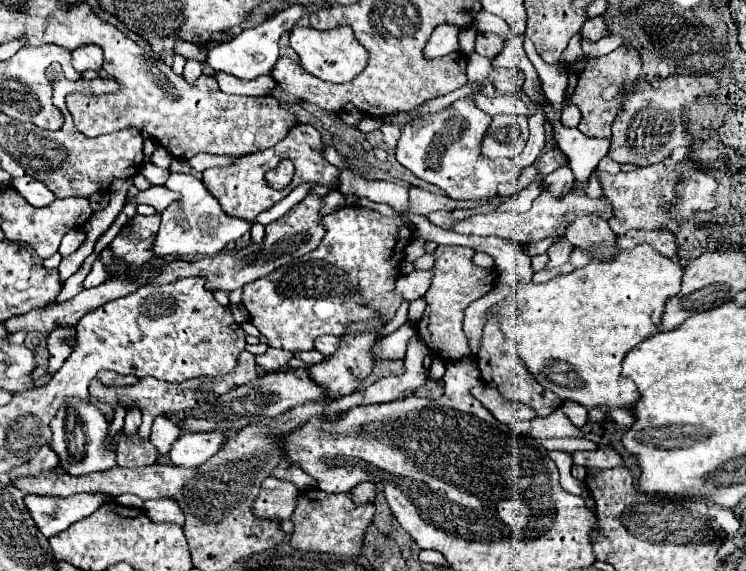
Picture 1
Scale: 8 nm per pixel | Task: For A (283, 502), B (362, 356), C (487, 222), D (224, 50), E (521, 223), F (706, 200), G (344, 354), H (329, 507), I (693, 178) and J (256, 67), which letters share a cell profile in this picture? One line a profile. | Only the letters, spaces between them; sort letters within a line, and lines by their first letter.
A
B G
C E
D J
F I
H

